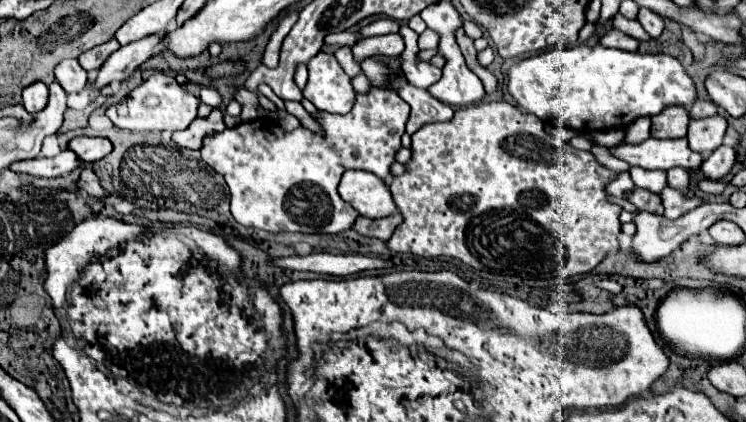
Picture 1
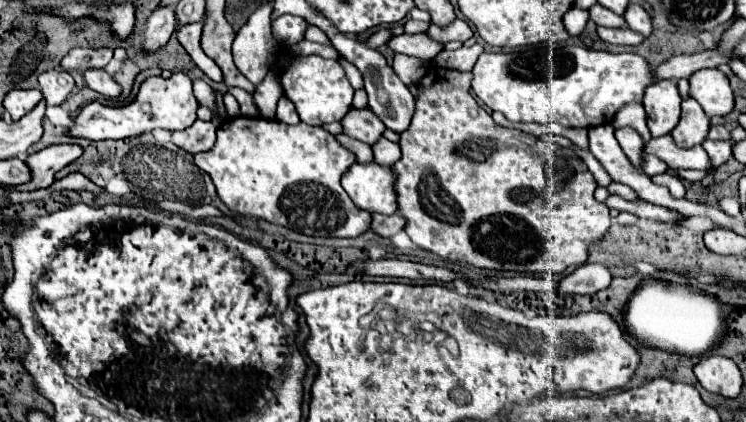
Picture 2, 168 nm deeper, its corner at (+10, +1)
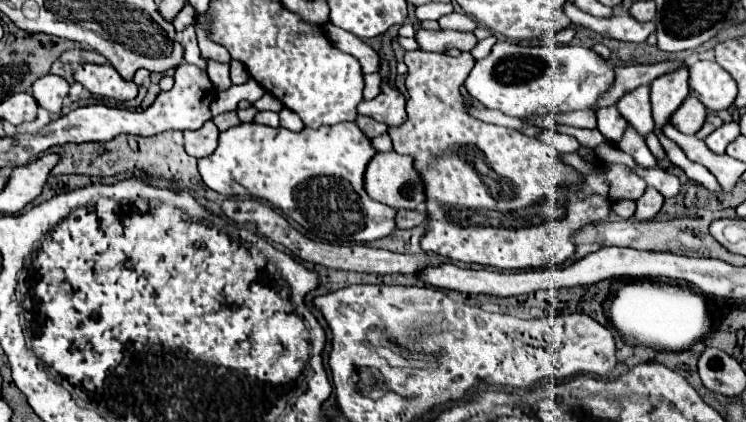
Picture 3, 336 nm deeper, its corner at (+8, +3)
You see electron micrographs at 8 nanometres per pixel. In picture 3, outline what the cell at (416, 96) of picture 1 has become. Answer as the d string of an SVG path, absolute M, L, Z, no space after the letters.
M381 58L379 64L379 74L381 74L381 92L375 100L361 102L357 112L371 116L377 122L385 122L387 126L401 126L407 120L405 112L405 96L397 86L389 82L389 62Z

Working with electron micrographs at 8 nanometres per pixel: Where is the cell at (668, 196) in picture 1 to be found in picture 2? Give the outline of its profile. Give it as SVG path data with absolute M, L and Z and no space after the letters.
M665 172L665 174L651 176L651 180L653 180L655 184L667 186L667 188L669 188L669 192L671 192L675 198L683 198L683 196L685 196L685 188L683 188L683 184L681 184L679 176L675 176L675 174L669 174L669 172Z

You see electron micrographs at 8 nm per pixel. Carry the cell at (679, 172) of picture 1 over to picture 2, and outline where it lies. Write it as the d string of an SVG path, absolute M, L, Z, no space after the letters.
M645 152L645 158L643 158L643 172L647 174L647 176L653 176L653 174L663 174L663 172L667 172L667 164L661 160L661 158L657 158L657 156L653 156L653 154L647 154Z

